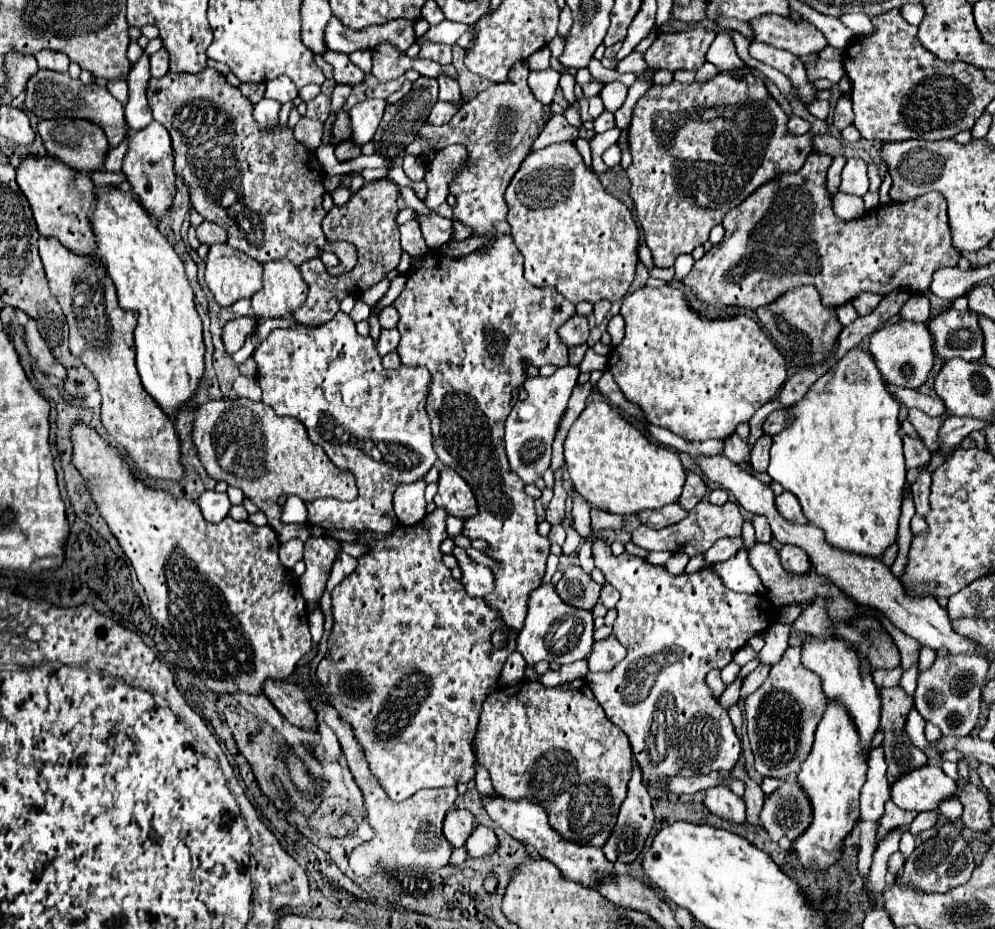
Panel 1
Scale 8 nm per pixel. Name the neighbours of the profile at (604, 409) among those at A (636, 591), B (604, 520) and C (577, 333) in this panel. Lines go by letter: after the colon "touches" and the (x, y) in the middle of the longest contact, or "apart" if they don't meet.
A: touches (583, 498)
B: touches (606, 511)
C: apart

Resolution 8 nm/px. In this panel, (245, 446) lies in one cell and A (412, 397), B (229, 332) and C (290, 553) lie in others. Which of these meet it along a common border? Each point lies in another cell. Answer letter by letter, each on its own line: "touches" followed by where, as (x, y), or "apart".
A: touches (322, 450)
B: apart
C: touches (294, 537)

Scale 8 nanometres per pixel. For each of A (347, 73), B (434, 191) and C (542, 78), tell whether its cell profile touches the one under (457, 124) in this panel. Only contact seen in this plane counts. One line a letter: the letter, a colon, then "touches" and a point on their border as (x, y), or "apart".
A: apart
B: touches (459, 168)
C: touches (533, 92)

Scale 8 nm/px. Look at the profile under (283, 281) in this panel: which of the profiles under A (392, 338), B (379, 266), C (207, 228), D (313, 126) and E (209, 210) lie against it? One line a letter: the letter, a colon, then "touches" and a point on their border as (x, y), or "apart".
A: apart
B: touches (306, 293)
C: apart
D: apart
E: touches (280, 259)

